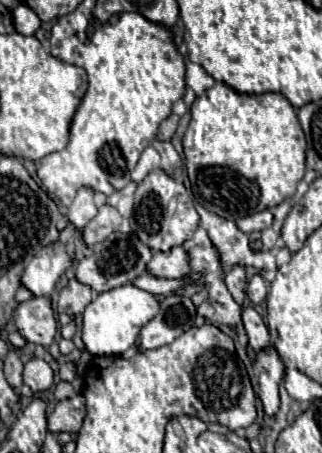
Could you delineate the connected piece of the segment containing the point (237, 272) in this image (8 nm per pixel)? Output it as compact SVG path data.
M236 265L228 275L226 275L226 287L228 287L228 291L230 291L230 295L234 297L234 301L236 303L244 303L244 297L246 297L246 293L244 293L244 289L246 289L246 275L244 275L244 267L240 267L240 265Z

